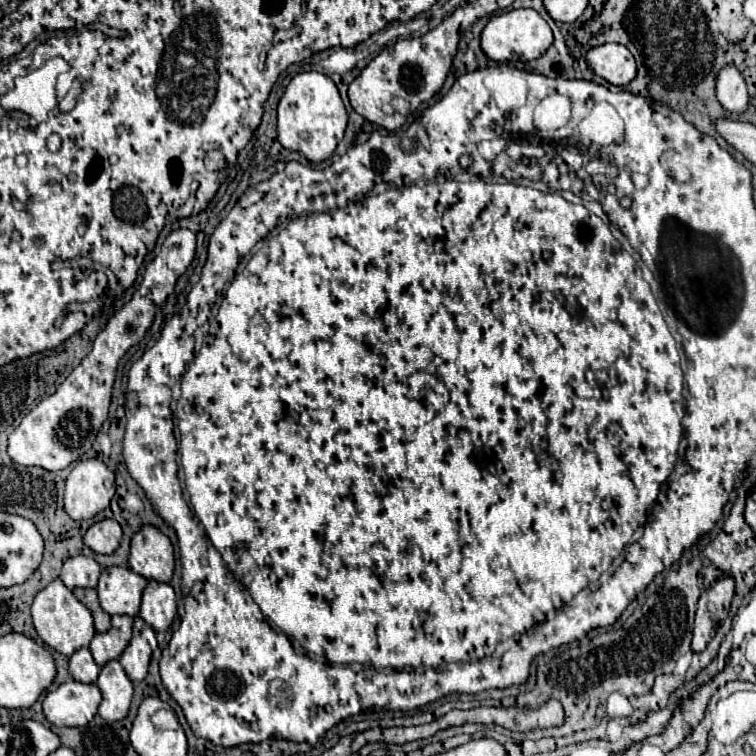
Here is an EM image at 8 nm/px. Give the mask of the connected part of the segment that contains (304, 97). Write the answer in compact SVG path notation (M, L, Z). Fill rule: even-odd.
M318 71L298 73L286 87L277 108L277 139L282 147L290 151L300 151L306 159L318 163L332 157L336 145L344 137L348 123L346 107L334 81Z

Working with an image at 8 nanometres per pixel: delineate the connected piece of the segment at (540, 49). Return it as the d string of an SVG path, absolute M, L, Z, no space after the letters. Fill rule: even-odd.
M514 9L496 15L482 31L482 51L494 61L532 61L552 45L552 29L534 9Z

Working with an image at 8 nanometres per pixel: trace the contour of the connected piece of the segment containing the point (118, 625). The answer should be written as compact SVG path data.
M114 615L110 631L96 633L96 637L90 641L90 653L94 655L94 661L100 667L104 667L112 659L120 659L122 651L130 643L132 625L134 625L132 617L128 617L128 615Z

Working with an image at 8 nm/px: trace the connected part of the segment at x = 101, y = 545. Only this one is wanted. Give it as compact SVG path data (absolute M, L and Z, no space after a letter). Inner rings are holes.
M104 519L100 523L94 523L84 535L84 543L94 553L102 553L102 555L114 553L118 549L120 539L122 539L122 529L116 519Z

